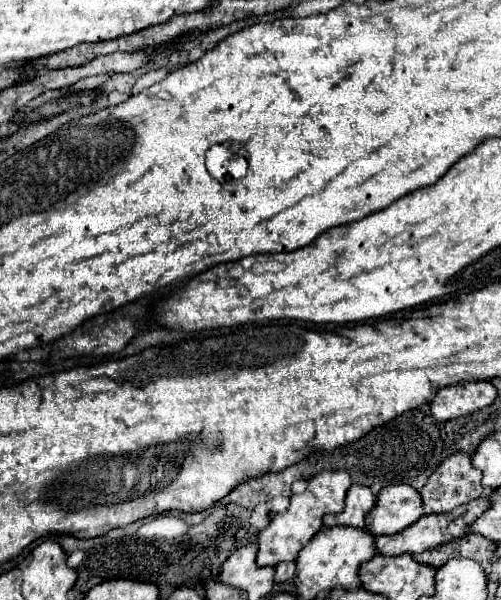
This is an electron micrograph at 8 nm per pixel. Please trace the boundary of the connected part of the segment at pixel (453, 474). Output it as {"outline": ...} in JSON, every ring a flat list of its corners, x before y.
{"outline":[[457,452,437,466,419,494,427,512,451,512,453,508,483,496,481,472,471,464,469,454]]}

